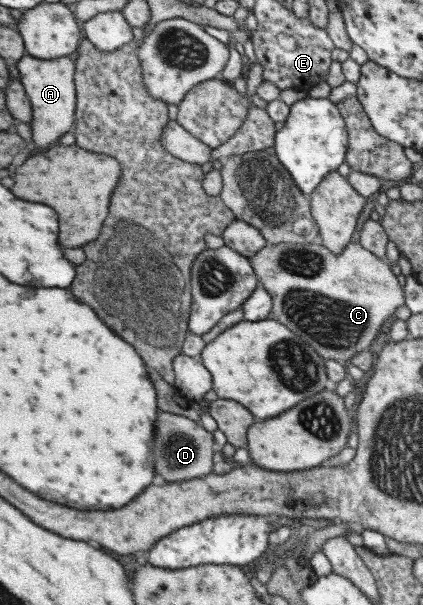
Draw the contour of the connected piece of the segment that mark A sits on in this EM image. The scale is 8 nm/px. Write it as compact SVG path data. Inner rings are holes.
M74 54L60 58L42 60L26 55L16 61L16 68L25 93L30 101L32 120L29 125L32 129L34 148L42 150L56 142L65 132L73 128L75 113L75 83L74 83Z

